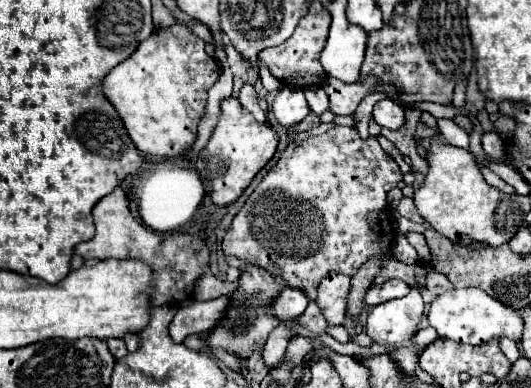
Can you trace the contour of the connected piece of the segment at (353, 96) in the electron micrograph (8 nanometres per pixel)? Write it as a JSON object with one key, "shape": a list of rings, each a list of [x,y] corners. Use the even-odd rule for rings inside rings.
{"shape":[[[369,74],[369,76],[365,76],[365,78],[361,78],[361,80],[353,82],[353,84],[345,84],[345,82],[337,80],[337,78],[327,78],[323,88],[325,88],[327,96],[329,96],[333,114],[353,114],[355,108],[359,106],[359,102],[367,94],[375,92],[377,84],[379,84],[377,76]]]}

